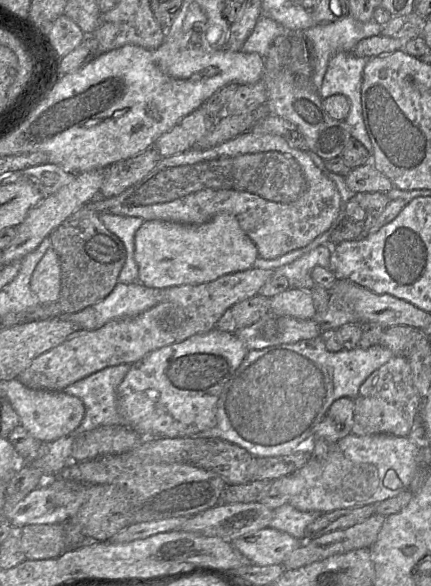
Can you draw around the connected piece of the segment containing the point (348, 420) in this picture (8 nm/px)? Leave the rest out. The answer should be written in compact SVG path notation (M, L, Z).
M350 397L335 400L316 426L314 437L334 444L350 434L354 423L354 405L355 401Z

